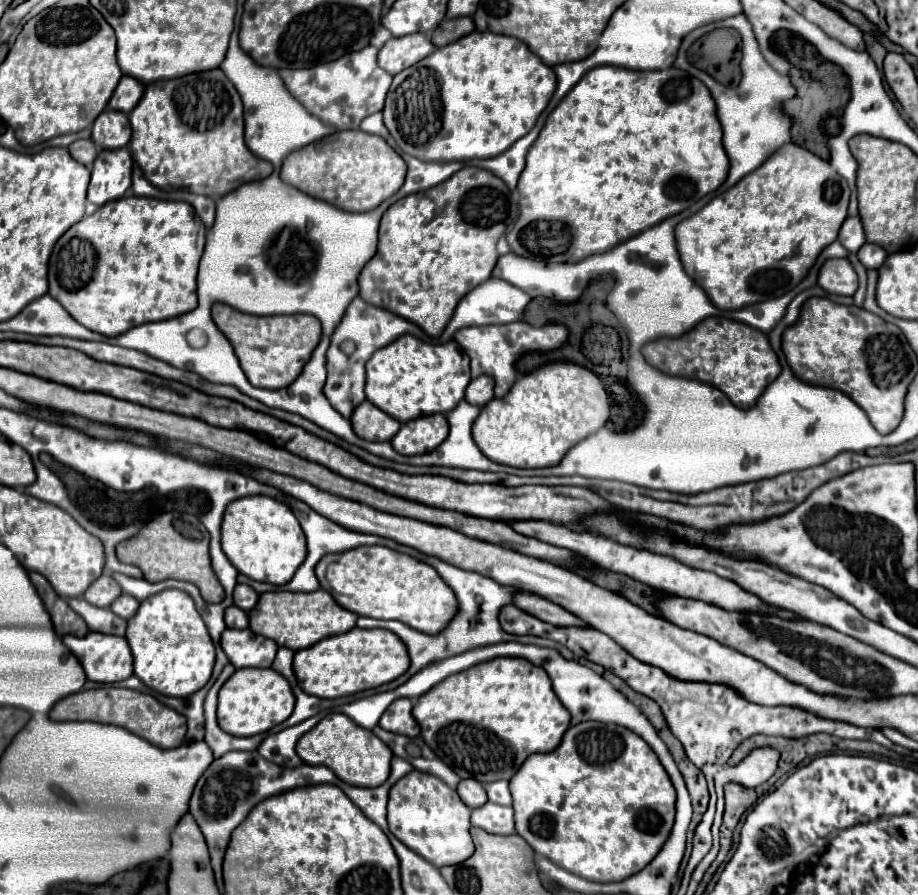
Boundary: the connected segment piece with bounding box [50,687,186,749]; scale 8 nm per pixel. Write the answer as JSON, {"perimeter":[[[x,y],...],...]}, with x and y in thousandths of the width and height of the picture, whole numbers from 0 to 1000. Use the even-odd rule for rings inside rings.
{"perimeter":[[[126,768],[100,770],[100,772],[87,772],[87,774],[74,777],[59,788],[59,792],[54,794],[54,803],[57,806],[105,806],[105,808],[129,810],[176,837],[196,835],[203,821],[200,799],[176,788],[166,777],[144,772],[144,770],[126,770]]]}

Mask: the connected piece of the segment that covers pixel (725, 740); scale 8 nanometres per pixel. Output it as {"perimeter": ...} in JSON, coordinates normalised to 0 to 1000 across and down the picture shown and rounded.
{"perimeter":[[[710,743],[702,745],[702,747],[699,745],[691,747],[691,754],[682,754],[680,761],[691,772],[708,779],[710,783],[715,783],[719,788],[719,792],[723,797],[723,803],[725,803],[730,817],[743,830],[743,835],[747,839],[747,846],[760,859],[765,859],[771,875],[780,877],[778,882],[780,882],[782,895],[780,895],[780,899],[771,899],[771,906],[767,908],[763,922],[756,928],[754,955],[752,955],[752,962],[749,962],[749,969],[747,969],[747,980],[754,978],[758,966],[767,960],[767,955],[776,946],[773,924],[776,924],[778,906],[786,904],[786,873],[780,870],[782,859],[793,850],[793,846],[797,844],[802,832],[806,832],[817,821],[832,819],[832,821],[852,821],[852,823],[876,823],[876,821],[885,821],[885,819],[902,819],[902,821],[911,821],[915,826],[948,826],[948,828],[954,828],[954,830],[963,832],[965,837],[983,841],[983,837],[978,832],[969,830],[961,821],[961,817],[956,817],[956,815],[941,815],[941,812],[930,812],[926,808],[917,808],[917,806],[893,803],[893,801],[889,801],[885,797],[878,797],[874,792],[867,792],[867,790],[828,790],[828,788],[821,788],[821,785],[813,785],[808,779],[804,779],[793,768],[769,765],[769,763],[745,763],[745,761],[728,756],[717,745],[710,745]]]}

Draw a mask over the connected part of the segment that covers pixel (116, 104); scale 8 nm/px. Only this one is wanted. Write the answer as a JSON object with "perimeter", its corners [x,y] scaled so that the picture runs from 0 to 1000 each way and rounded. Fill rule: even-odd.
{"perimeter":[[[135,84],[120,111],[120,120],[126,124],[142,126],[155,111],[155,104],[157,104],[157,95],[150,88]]]}

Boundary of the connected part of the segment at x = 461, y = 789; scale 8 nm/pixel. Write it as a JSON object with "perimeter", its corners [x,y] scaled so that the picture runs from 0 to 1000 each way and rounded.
{"perimeter":[[[505,870],[505,873],[501,873],[501,877],[499,877],[497,884],[499,884],[499,888],[505,893],[505,897],[508,897],[512,904],[519,904],[519,902],[523,902],[523,899],[527,899],[527,897],[532,895],[525,875],[521,875],[521,873],[516,873],[516,870]]]}

